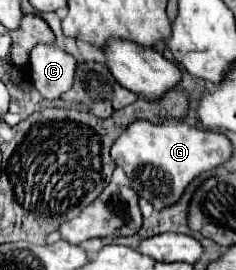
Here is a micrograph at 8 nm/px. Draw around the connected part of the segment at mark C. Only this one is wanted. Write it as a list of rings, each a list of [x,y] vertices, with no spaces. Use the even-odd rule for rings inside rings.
[[[38,44],[30,54],[32,82],[46,100],[56,100],[74,84],[76,60],[52,44]]]

